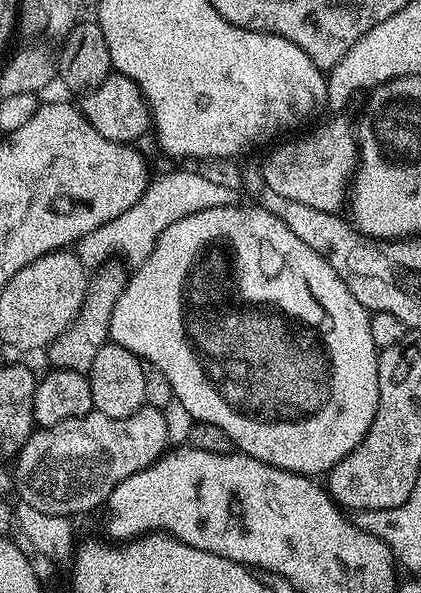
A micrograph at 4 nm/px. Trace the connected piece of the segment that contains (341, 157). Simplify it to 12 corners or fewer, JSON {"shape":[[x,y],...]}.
{"shape":[[331,120],[262,161],[281,198],[339,212],[357,163],[353,124]]}

